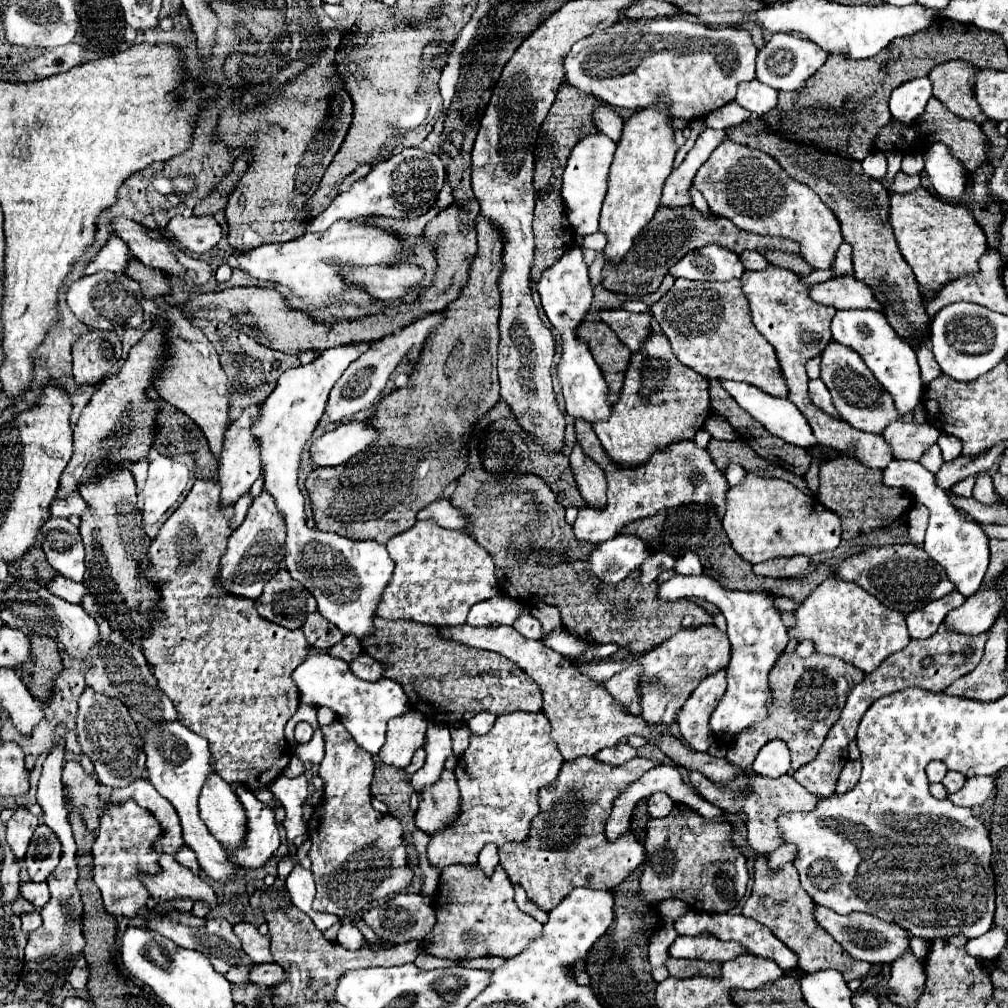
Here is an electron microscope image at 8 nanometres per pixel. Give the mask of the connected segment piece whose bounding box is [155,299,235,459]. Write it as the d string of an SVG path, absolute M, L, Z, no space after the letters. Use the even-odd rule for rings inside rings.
M165 299L157 301L157 305L159 305L159 313L167 315L167 319L171 321L171 329L167 331L171 349L169 349L167 365L163 365L163 371L155 383L155 389L161 395L161 399L165 399L173 407L189 415L201 427L201 431L205 433L209 441L211 453L219 459L219 453L223 451L223 433L227 431L227 421L231 421L229 401L235 389L219 363L219 355L215 347L209 343L203 331L191 325L191 321L183 313L179 313L175 307L167 305Z

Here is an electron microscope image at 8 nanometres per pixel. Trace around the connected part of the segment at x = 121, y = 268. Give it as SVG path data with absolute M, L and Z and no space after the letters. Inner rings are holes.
M111 235L109 241L105 243L105 247L93 257L93 261L87 265L85 275L93 275L97 271L111 271L111 273L125 273L127 271L127 263L131 261L131 253L127 249L127 243L117 237Z

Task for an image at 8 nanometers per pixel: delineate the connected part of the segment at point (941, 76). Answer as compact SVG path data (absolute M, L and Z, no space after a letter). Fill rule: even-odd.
M957 59L937 65L929 73L929 81L933 83L933 97L937 97L951 113L975 123L985 123L987 117L979 109L971 89L975 73L977 69L973 65Z

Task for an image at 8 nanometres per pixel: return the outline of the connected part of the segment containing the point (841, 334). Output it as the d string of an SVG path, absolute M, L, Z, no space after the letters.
M855 309L855 311L837 311L831 323L833 339L841 345L847 345L859 353L865 365L871 369L875 379L883 385L883 389L893 397L899 415L907 415L915 409L915 405L923 399L923 383L919 379L919 365L915 351L899 339L893 327L887 323L881 311L873 309Z

